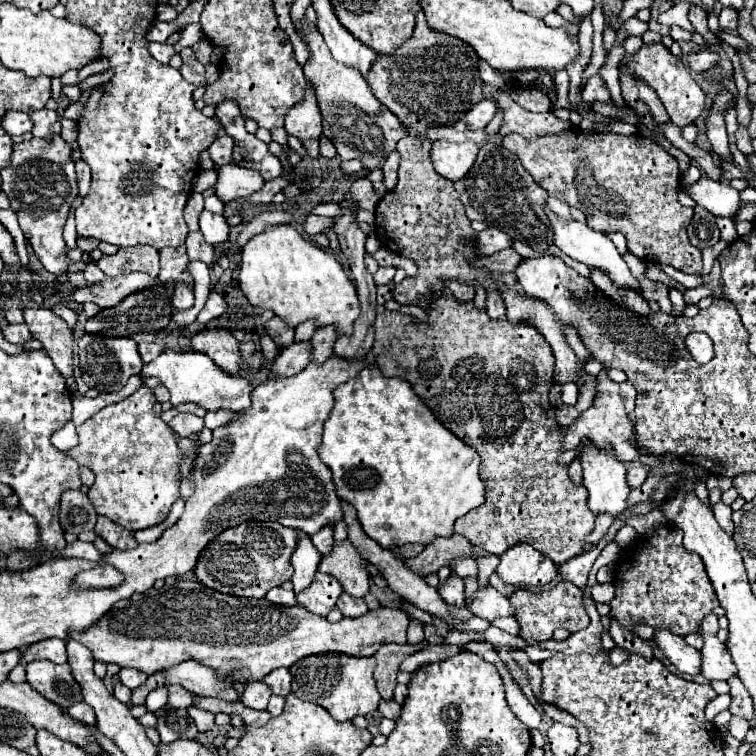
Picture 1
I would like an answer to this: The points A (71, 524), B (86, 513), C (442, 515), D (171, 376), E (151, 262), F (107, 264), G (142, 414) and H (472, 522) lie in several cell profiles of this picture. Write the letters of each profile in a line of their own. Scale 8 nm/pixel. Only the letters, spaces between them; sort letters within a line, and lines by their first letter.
A B
C
D
E F
G
H

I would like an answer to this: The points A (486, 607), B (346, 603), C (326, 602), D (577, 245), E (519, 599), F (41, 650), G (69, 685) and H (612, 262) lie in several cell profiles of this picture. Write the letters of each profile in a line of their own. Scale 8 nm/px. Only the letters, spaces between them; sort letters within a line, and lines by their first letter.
A
B
C
D H
E
F
G

